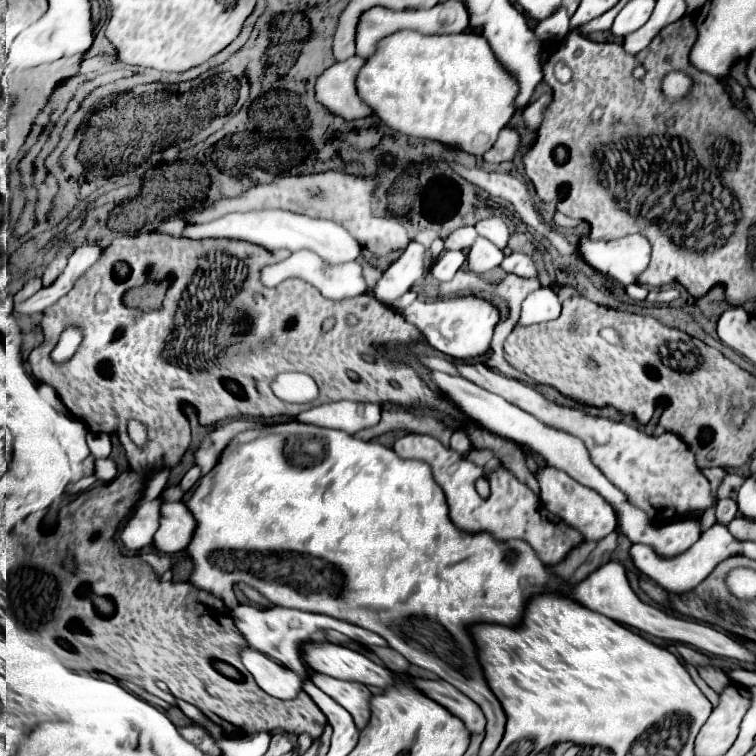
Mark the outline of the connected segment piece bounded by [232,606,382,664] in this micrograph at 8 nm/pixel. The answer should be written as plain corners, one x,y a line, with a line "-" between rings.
238,606
232,610
232,616
234,616
240,632
248,638
248,644
250,644
248,650
256,650
260,654
272,656
272,658
280,660
282,664
298,664
298,652
296,652
298,644
310,640
310,634
316,632
318,628
320,630
328,630
328,628
338,630
362,646
366,646
366,644
368,646
382,646
382,636
378,636
366,628
324,616
324,614
314,614
314,612
304,612
304,610
288,610
288,608
262,610
258,606

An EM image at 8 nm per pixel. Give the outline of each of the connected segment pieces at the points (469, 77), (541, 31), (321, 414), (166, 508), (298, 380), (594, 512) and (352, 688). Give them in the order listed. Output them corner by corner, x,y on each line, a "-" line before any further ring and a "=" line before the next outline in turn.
410,30
396,32
378,44
378,52
368,58
358,74
358,94
392,130
414,138
436,140
444,146
478,156
494,146
500,130
514,116
518,90
518,78
500,64
486,38
476,32
448,36
422,36
=
560,8
558,12
554,12
554,16
550,20
542,20
538,22
536,26
536,36
540,40
546,40
546,38
554,38
554,40
562,40
566,36
566,32
570,30
570,24
568,24
568,14
564,12
564,8
=
342,400
304,410
294,420
300,424
314,424
322,428
336,428
348,434
356,434
358,430
370,428
374,422
380,420
380,406
=
166,502
162,506
160,528
154,534
154,546
162,554
176,554
188,548
196,530
196,520
182,502
=
288,372
272,382
272,390
280,400
298,404
307,403
319,395
318,386
310,376
=
540,466
536,472
536,480
540,484
542,506
554,516
562,518
572,528
578,528
586,536
586,542
602,540
604,536
616,530
616,512
614,508
610,508
610,504
606,504
606,500
598,492
582,486
580,482
572,480
566,472
552,466
=
312,672
310,680
328,696
332,696
342,708
346,708
358,730
362,730
368,720
370,720
370,698
372,692
366,684
362,682
350,682
350,680
338,680
332,678
328,674
320,674
320,672

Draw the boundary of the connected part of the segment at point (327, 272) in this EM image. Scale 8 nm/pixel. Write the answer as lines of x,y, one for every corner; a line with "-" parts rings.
298,250
294,252
292,256
288,256
286,260
274,264
274,266
268,266
264,270
264,276
262,280
270,286
276,286
288,278
302,278
302,280
308,280
310,284
314,284
326,298
332,298
332,300
342,300
342,298
358,296
367,291
362,266
358,262
344,262
344,264
324,264
318,254
314,254
312,250

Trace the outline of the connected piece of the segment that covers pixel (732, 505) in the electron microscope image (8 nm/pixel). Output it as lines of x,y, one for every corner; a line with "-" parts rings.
732,498
718,500
718,506
715,506
716,520
722,522
722,524
728,524
734,518
736,512
738,512
738,506
736,506
736,502

